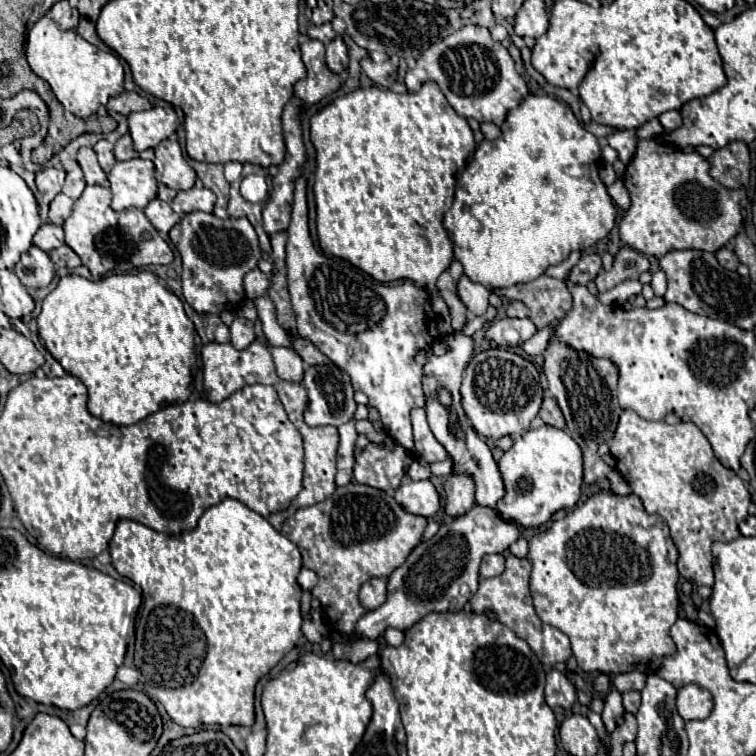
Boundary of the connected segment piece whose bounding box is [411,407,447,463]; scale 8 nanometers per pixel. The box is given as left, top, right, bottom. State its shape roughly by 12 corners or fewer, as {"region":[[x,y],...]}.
{"region":[[413,409],[415,455],[445,461],[443,445],[427,427],[425,409]]}

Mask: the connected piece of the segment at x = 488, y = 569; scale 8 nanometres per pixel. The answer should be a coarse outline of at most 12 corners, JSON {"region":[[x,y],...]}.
{"region":[[485,555],[481,563],[483,573],[501,575],[505,569],[503,555]]}

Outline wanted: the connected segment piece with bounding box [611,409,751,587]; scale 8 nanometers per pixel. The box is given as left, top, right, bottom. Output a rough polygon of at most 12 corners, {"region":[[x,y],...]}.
{"region":[[621,413],[611,455],[679,575],[713,585],[751,495],[693,423]]}

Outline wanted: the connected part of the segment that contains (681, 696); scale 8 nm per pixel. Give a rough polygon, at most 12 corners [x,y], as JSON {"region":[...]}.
{"region":[[699,685],[677,691],[677,711],[689,719],[705,719],[713,697]]}

